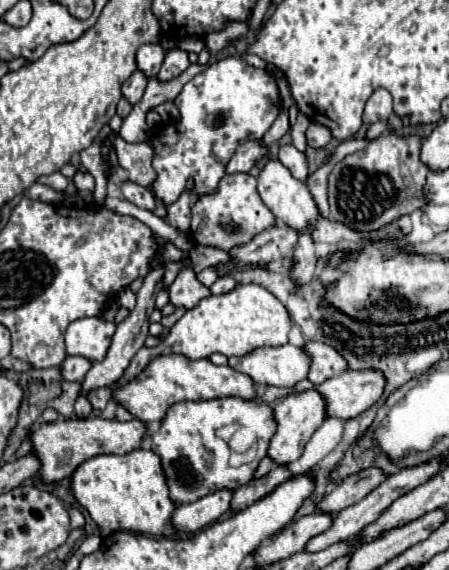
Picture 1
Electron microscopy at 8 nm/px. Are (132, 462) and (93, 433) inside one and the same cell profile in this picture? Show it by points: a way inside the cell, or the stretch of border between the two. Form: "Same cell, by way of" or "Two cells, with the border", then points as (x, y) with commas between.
Two cells, with the border (69, 478), (82, 462), (94, 456), (99, 456), (100, 454), (124, 455), (132, 452), (132, 450), (142, 448)

